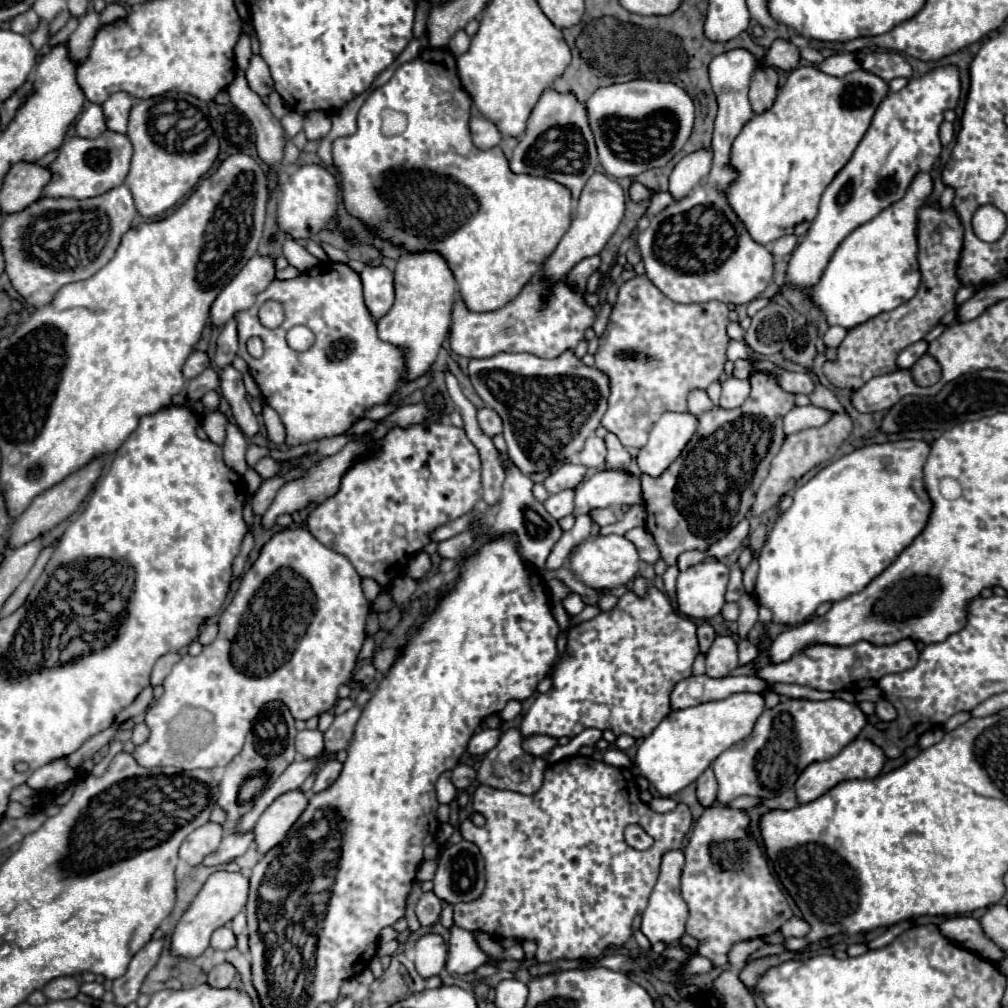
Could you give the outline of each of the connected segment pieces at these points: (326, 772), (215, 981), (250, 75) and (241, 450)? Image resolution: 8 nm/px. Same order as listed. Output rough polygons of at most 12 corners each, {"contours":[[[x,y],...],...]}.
{"contours":[[[328,761],[318,769],[312,791],[328,789],[338,779],[342,763]],[[220,963],[208,973],[208,985],[224,989],[232,983],[236,969]],[[252,55],[246,79],[254,93],[268,97],[274,89],[268,65]],[[226,425],[224,463],[238,475],[248,469],[244,433]]]}

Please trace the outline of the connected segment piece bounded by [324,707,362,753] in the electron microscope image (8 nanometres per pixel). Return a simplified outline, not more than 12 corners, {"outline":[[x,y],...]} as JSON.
{"outline":[[360,707],[336,715],[324,733],[324,751],[336,753],[352,741]]}

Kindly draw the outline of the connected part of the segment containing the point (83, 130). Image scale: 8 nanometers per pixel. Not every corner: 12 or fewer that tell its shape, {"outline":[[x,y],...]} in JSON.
{"outline":[[90,103],[76,121],[80,137],[106,131],[102,107]]}

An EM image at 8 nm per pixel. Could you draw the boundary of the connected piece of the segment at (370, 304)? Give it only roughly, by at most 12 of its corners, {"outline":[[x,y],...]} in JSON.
{"outline":[[386,267],[360,273],[364,303],[374,321],[394,303],[394,275]]}

